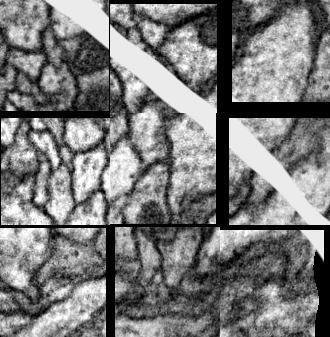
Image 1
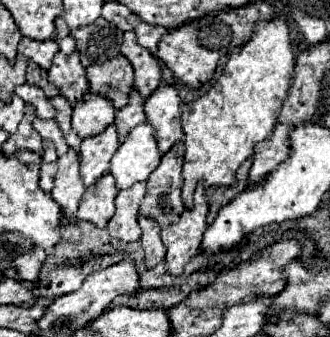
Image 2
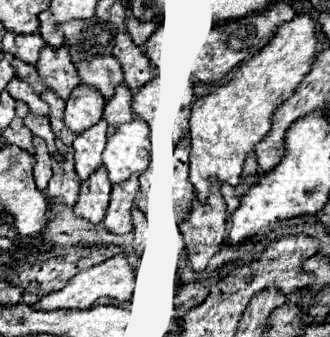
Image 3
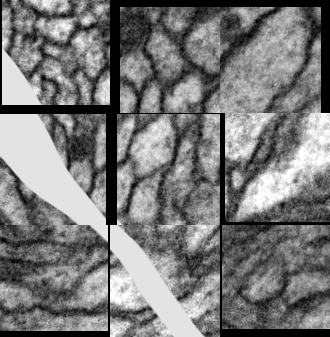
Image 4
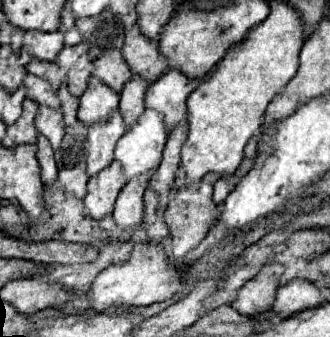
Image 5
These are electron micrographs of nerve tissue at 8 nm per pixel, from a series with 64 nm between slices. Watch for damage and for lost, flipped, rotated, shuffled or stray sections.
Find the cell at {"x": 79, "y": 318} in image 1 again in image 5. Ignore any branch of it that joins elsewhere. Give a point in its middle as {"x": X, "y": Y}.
{"x": 149, "y": 277}

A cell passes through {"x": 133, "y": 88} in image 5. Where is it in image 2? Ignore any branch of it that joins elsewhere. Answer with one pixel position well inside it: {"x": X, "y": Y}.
{"x": 134, "y": 113}

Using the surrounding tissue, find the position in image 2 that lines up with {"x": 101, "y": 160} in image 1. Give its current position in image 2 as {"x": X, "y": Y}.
{"x": 111, "y": 144}

